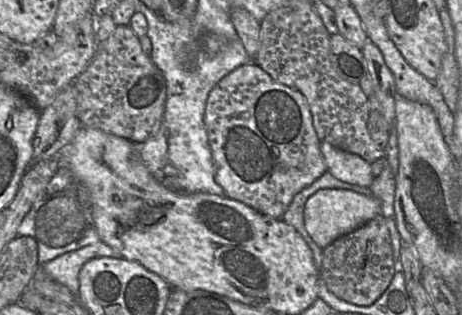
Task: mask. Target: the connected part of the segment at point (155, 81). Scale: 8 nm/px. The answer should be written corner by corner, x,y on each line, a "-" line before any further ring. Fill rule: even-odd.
130,24
116,25
109,37
98,41
87,68
73,82
77,90
77,116
83,126
124,137
133,143
152,138
165,111
166,77
140,43

